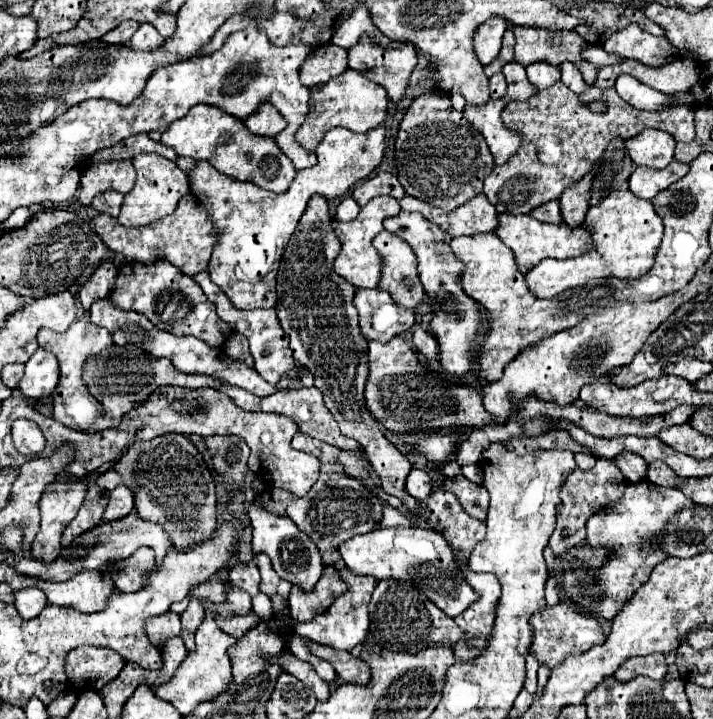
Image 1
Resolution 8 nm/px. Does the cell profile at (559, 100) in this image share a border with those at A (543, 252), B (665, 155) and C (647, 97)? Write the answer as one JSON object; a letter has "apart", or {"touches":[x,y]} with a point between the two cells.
{"A":{"touches":[514,213]},"B":{"touches":[654,128]},"C":{"touches":[636,107]}}

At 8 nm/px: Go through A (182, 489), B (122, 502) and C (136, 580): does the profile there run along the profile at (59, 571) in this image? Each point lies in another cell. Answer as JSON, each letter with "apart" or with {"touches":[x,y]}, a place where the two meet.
{"A":{"touches":[157,523]},"B":{"touches":[118,519]},"C":{"touches":[136,551]}}

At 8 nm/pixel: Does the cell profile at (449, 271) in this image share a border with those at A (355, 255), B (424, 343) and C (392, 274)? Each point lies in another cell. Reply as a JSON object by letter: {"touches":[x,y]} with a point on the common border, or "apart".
{"A":{"touches":[389,218]},"B":{"touches":[435,339]},"C":{"touches":[414,254]}}

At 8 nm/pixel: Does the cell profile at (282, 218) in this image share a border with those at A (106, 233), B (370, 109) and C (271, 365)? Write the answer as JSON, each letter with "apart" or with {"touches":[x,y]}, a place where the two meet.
{"A":{"touches":[213,223]},"B":{"touches":[347,129]},"C":{"touches":[229,298]}}

